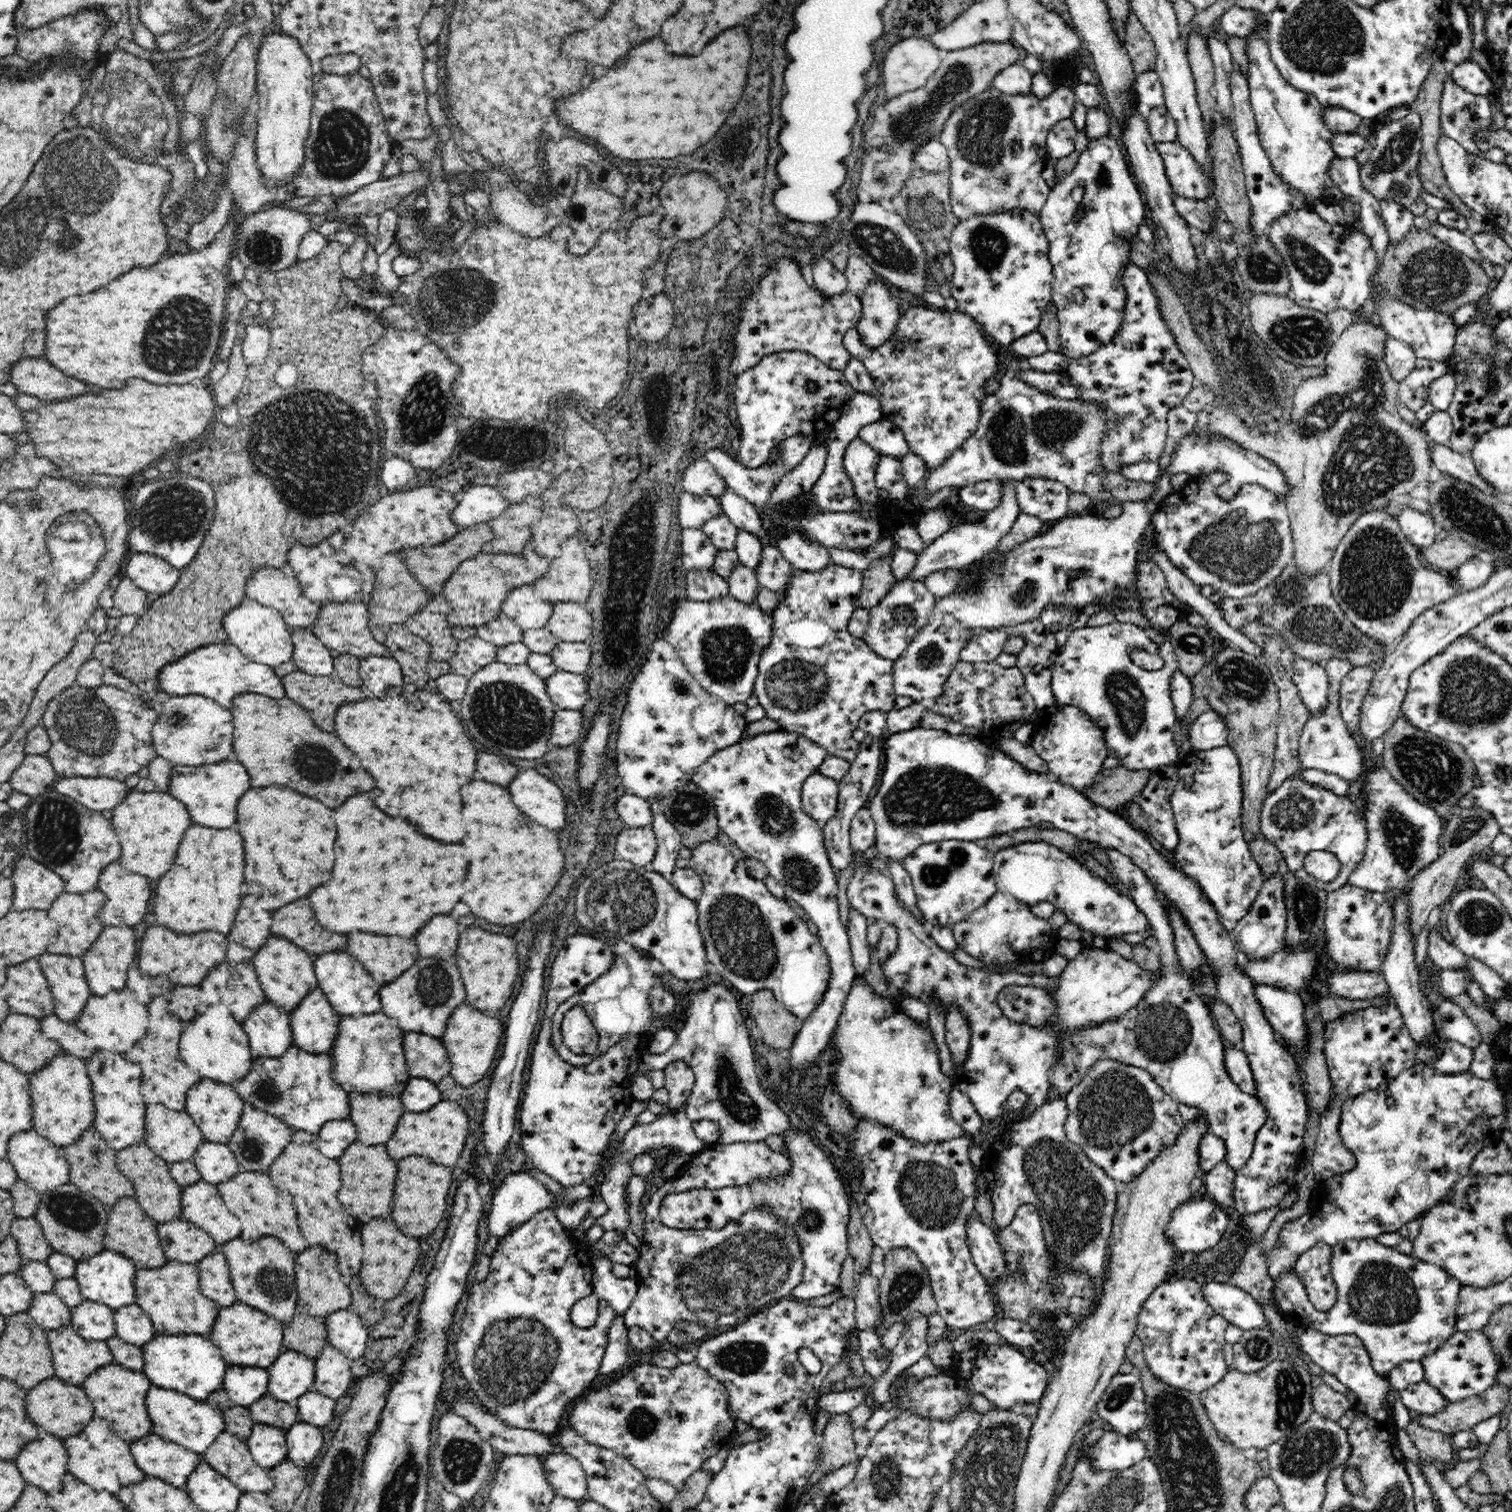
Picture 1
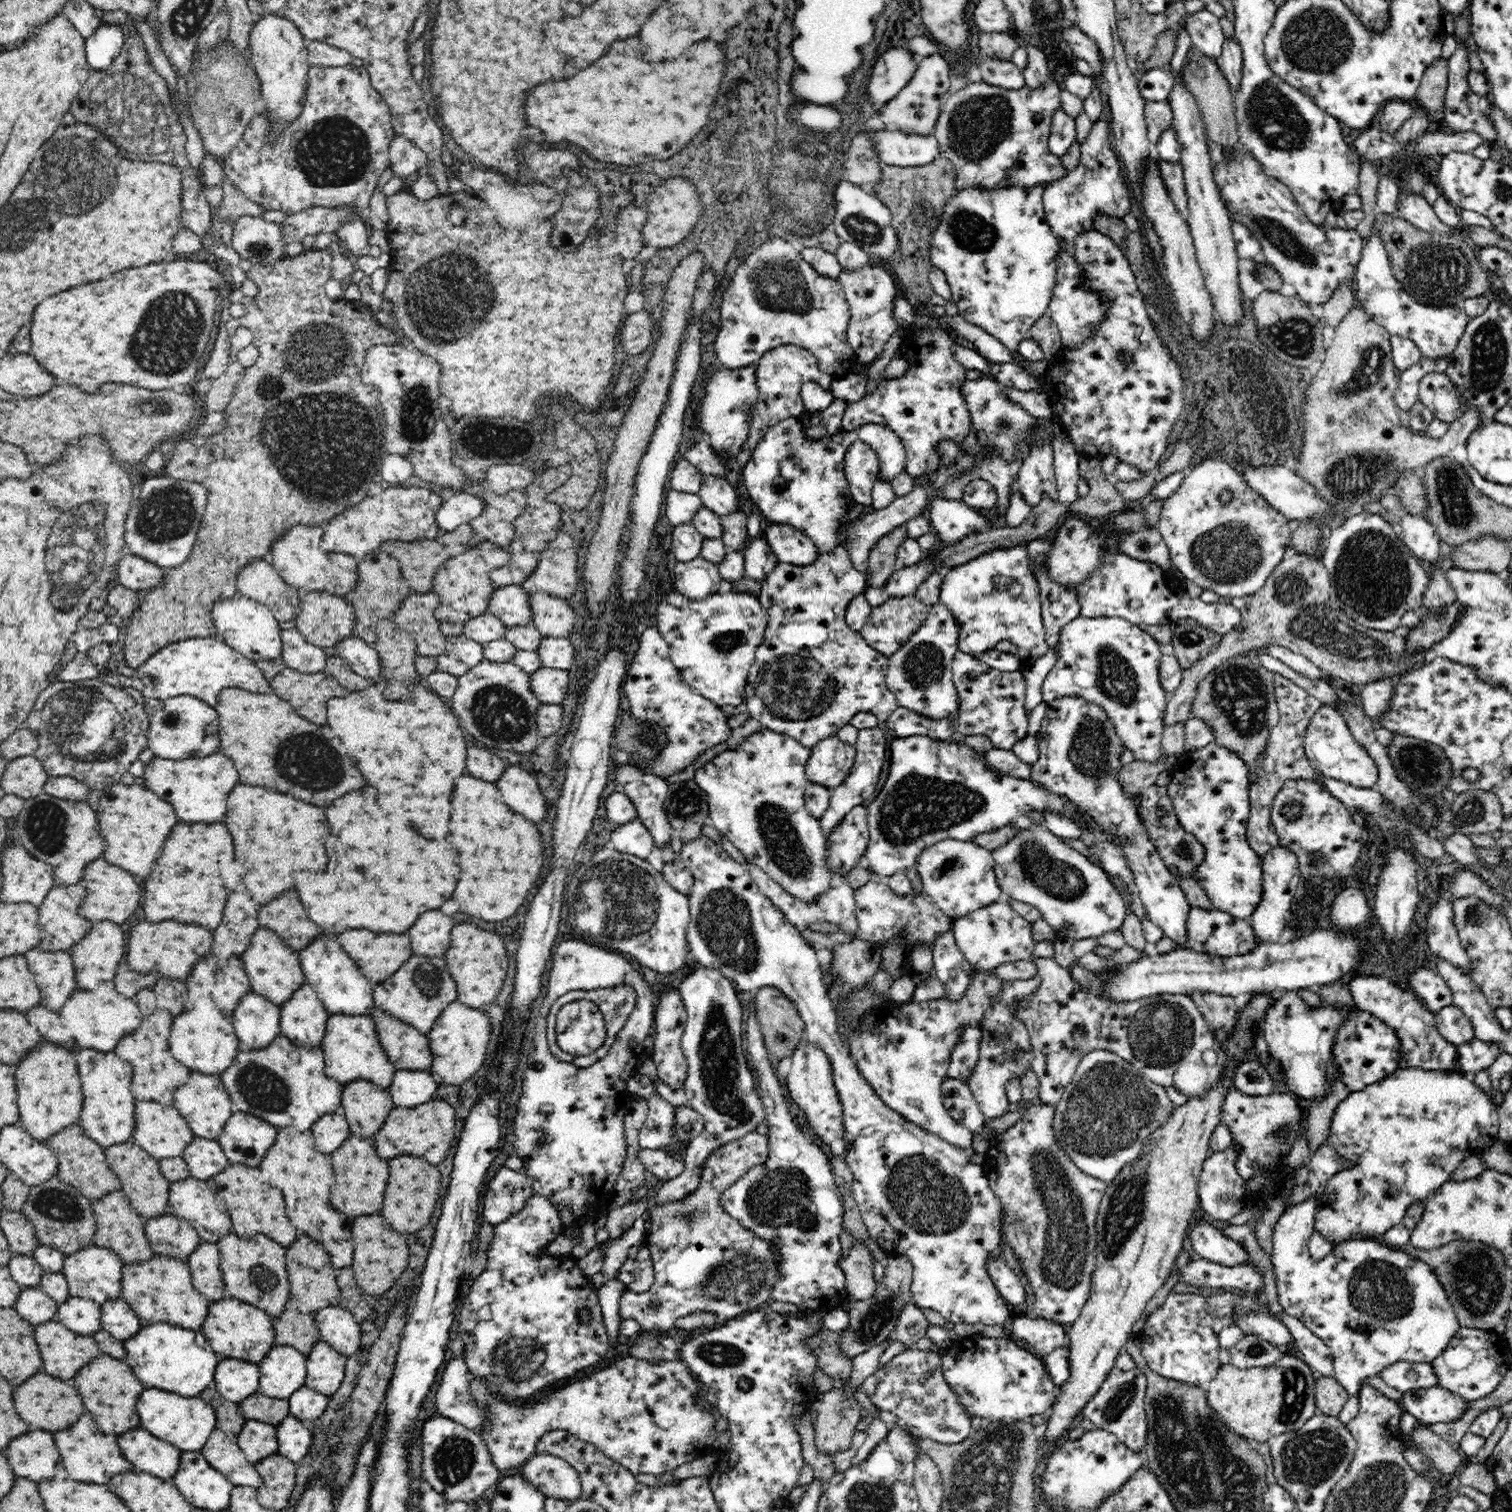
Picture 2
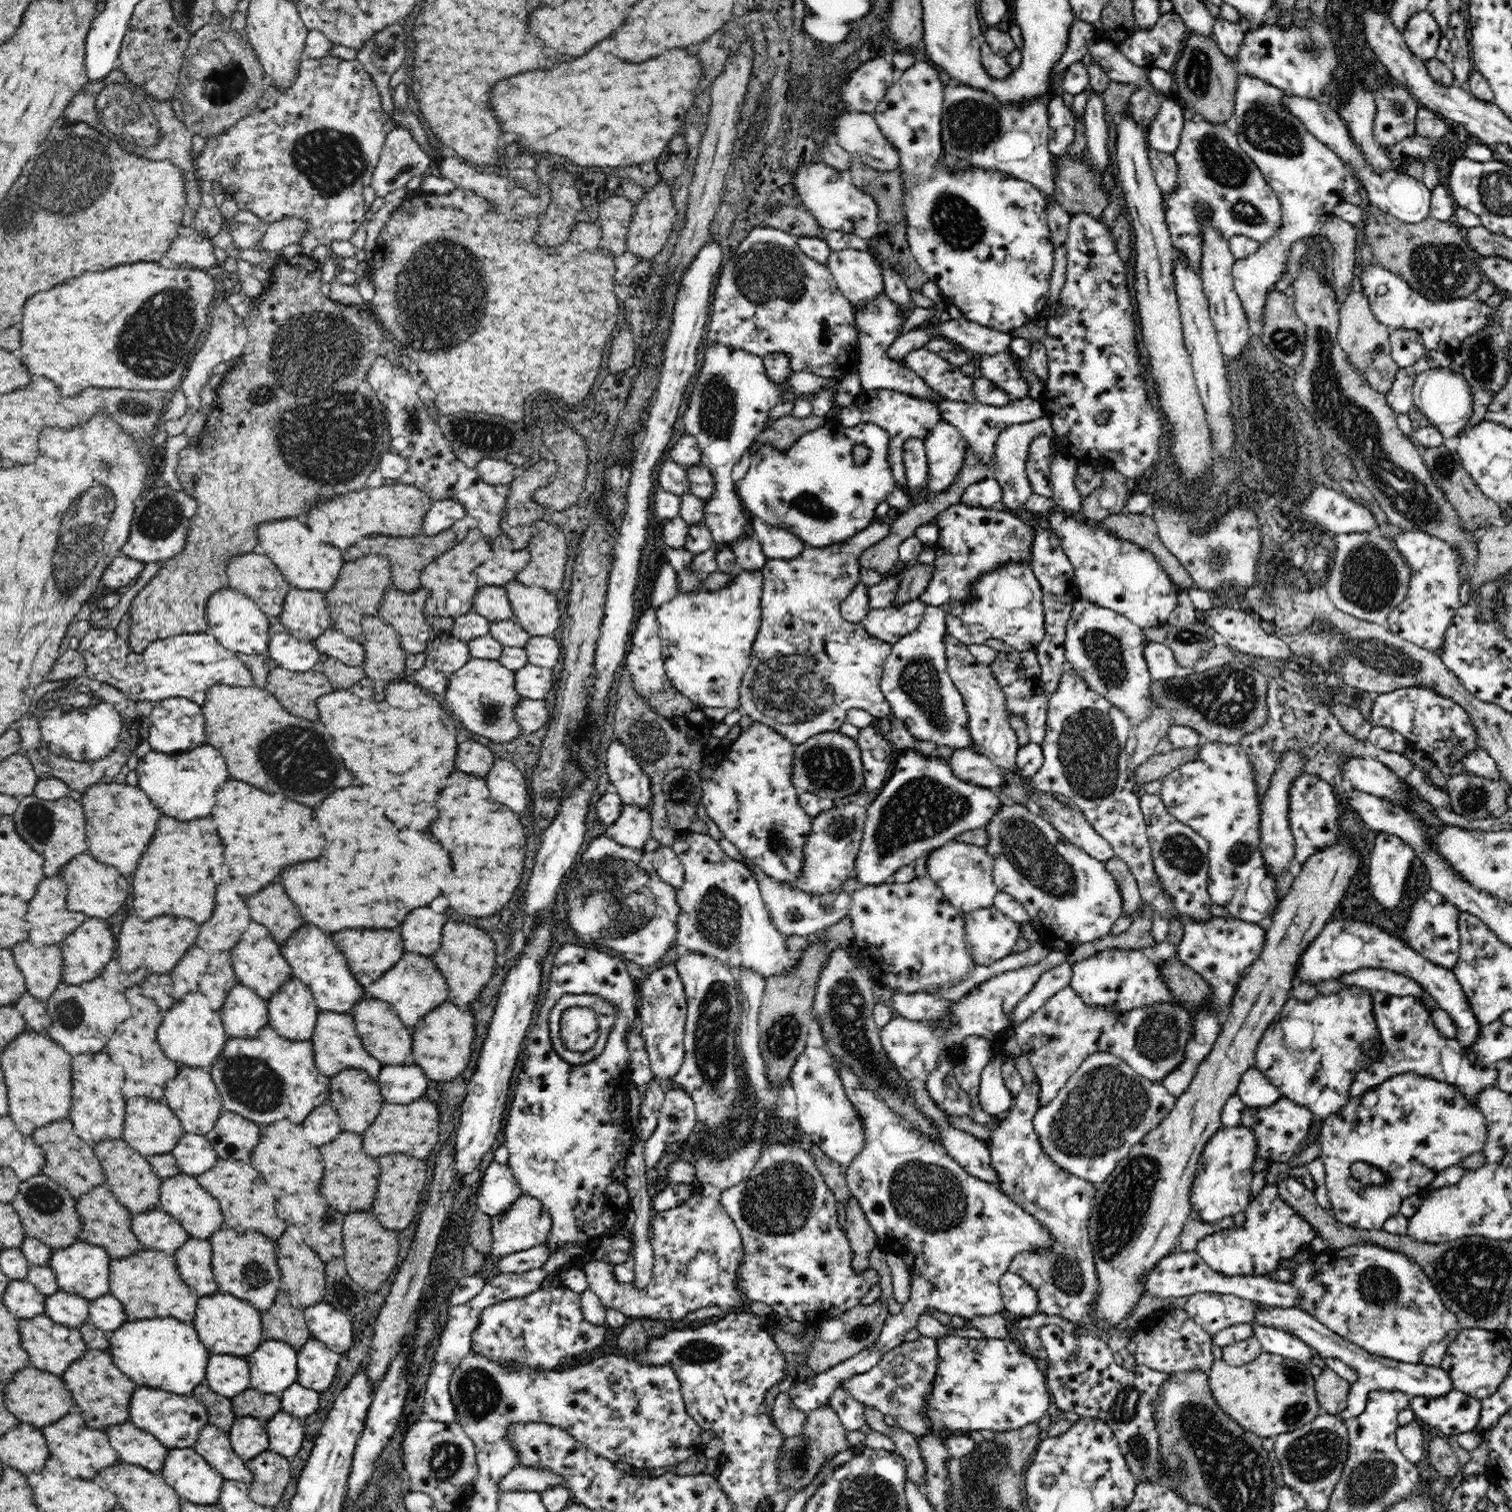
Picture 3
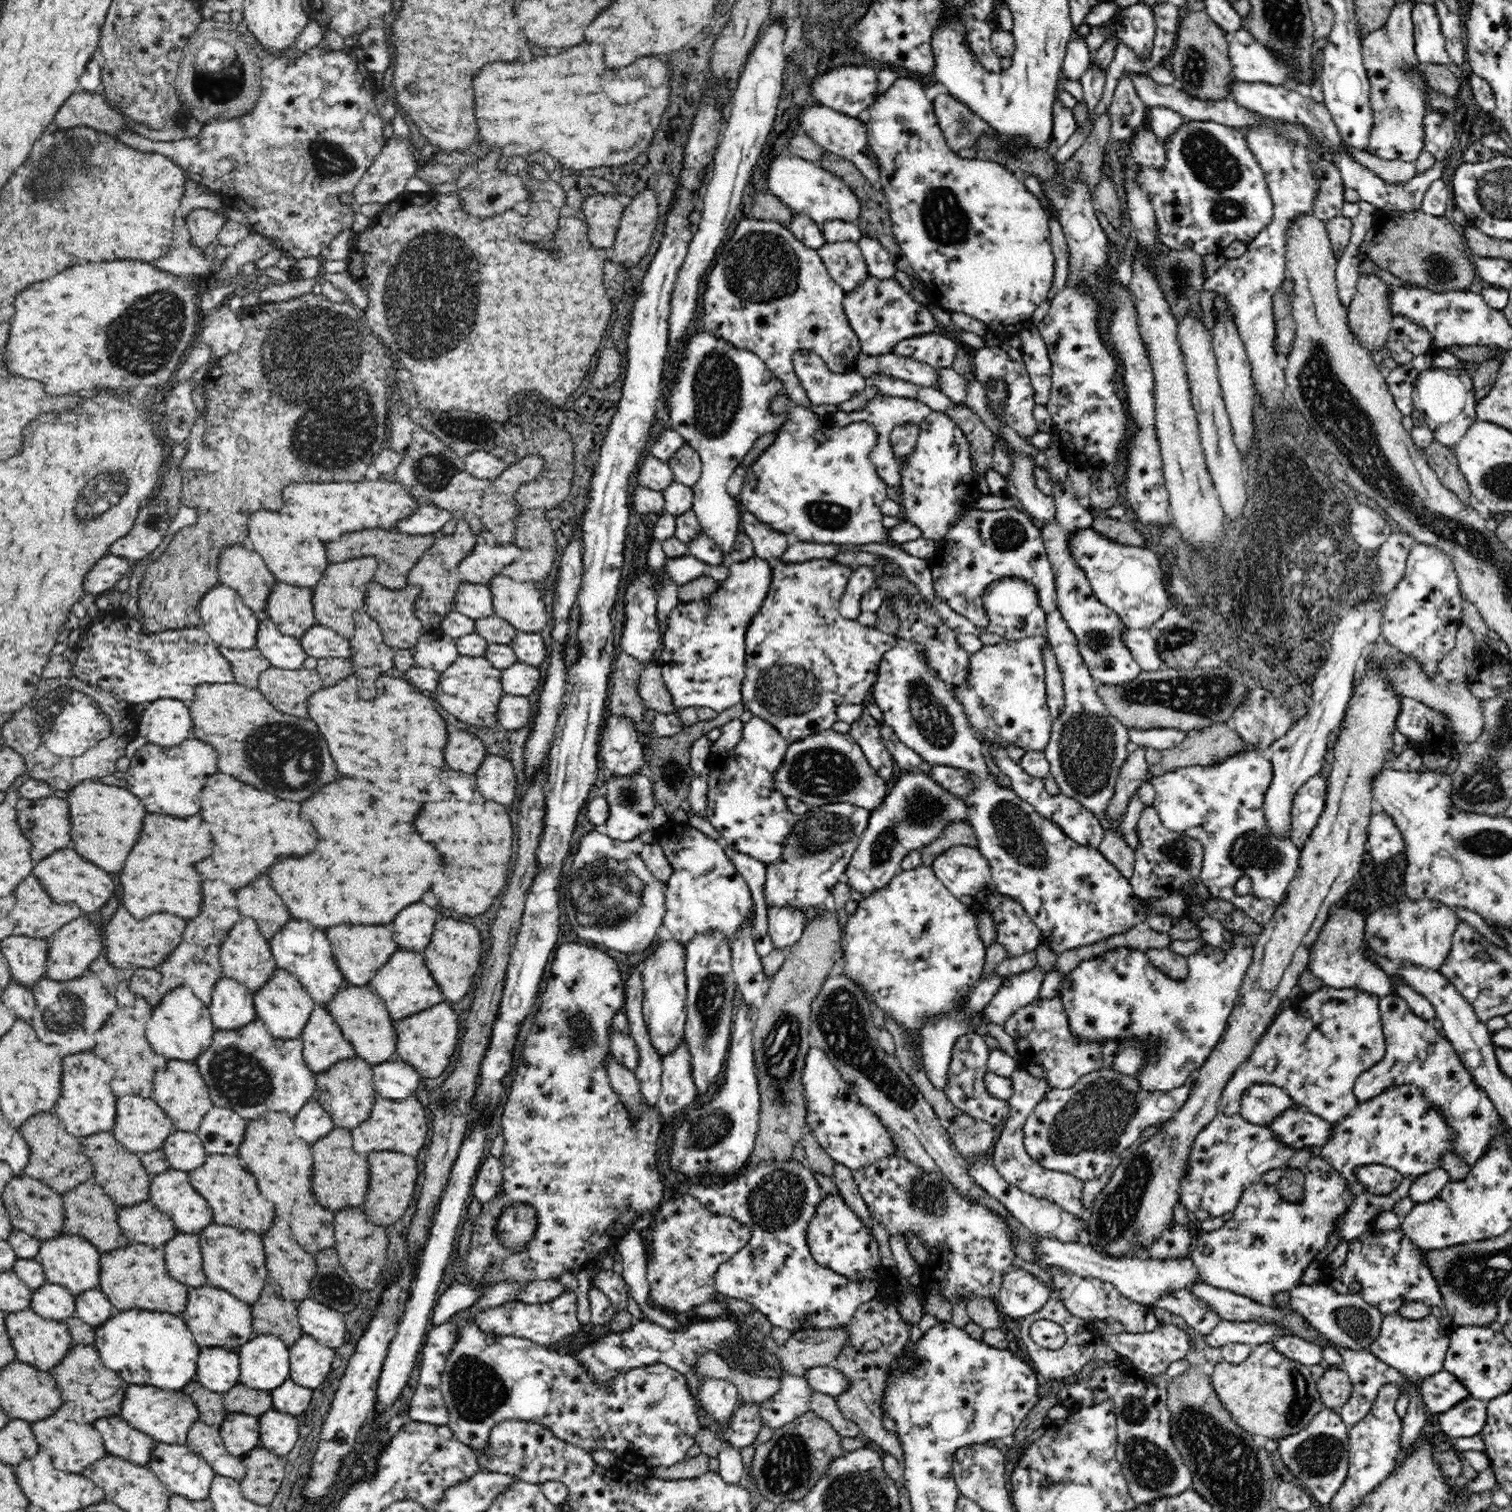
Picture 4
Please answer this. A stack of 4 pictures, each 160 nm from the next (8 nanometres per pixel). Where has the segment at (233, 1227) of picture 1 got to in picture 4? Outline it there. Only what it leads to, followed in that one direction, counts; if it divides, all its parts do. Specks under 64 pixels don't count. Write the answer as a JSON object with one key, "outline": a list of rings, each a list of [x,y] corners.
{"outline":[[[170,1168],[160,1174],[153,1175],[150,1180],[150,1190],[147,1191],[147,1200],[170,1217],[177,1232],[198,1235],[203,1227],[213,1223],[210,1207],[206,1205],[204,1197],[194,1189],[188,1178],[188,1173],[183,1170]]]}

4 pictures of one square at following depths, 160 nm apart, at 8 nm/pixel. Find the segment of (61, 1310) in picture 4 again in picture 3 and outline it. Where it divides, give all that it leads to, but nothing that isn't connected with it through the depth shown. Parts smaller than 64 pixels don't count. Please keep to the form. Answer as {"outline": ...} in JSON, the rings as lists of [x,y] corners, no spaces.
{"outline":[[[59,1290],[44,1298],[44,1312],[54,1322],[77,1328],[88,1321],[90,1301],[74,1293]]]}

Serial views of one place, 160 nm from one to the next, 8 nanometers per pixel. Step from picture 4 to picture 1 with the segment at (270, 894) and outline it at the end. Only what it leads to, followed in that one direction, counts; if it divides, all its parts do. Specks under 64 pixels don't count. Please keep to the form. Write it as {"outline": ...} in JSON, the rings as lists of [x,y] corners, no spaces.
{"outline":[[[296,900],[276,910],[272,920],[270,932],[302,947],[312,958],[324,951],[346,950],[346,934],[344,942],[340,942],[340,934],[336,934],[338,940],[334,942],[334,934],[316,922],[314,910],[306,900]]]}

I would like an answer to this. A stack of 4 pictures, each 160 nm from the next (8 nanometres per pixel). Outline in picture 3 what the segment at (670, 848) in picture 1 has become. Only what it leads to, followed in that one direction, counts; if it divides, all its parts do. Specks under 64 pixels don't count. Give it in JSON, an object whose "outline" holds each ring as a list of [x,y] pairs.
{"outline":[[[612,742],[606,752],[606,770],[623,803],[638,803],[646,810],[652,804],[652,789],[646,771],[622,742]]]}

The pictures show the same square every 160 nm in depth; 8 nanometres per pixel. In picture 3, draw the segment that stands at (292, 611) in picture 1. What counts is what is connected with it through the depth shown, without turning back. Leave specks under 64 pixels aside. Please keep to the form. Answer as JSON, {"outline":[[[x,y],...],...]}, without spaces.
{"outline":[[[258,552],[234,556],[226,564],[230,589],[242,591],[262,609],[266,616],[279,616],[286,592],[291,589],[270,557]]]}

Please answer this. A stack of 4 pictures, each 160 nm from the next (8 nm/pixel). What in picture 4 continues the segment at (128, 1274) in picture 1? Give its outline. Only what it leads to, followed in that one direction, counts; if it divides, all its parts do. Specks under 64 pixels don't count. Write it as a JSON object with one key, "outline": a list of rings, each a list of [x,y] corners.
{"outline":[[[62,1232],[54,1238],[42,1240],[35,1258],[42,1266],[43,1276],[48,1283],[60,1285],[76,1296],[87,1289],[98,1288],[99,1254],[98,1249],[86,1239],[76,1234]]]}

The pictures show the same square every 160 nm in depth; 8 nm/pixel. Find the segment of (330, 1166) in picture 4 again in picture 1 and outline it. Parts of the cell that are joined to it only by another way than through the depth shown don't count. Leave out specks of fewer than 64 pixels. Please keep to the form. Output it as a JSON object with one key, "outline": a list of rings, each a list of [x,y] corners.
{"outline":[[[362,1142],[352,1144],[338,1160],[342,1168],[342,1188],[338,1190],[340,1206],[354,1218],[370,1222],[370,1218],[390,1216],[390,1198],[394,1192],[396,1160],[386,1154],[386,1146],[364,1146]]]}

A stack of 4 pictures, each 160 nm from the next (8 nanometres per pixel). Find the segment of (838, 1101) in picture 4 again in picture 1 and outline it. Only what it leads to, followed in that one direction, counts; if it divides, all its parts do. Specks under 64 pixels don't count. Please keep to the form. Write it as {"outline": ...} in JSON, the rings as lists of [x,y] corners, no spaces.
{"outline":[[[784,730],[761,733],[742,739],[707,758],[706,762],[695,770],[691,781],[714,799],[718,828],[725,832],[746,856],[762,861],[768,868],[770,876],[776,878],[776,881],[781,884],[784,893],[805,910],[805,914],[818,928],[817,934],[820,937],[822,948],[828,956],[831,977],[821,1004],[808,1020],[801,1022],[801,1028],[790,1047],[792,1070],[798,1072],[800,1068],[813,1067],[813,1078],[805,1080],[801,1077],[800,1081],[816,1081],[815,1069],[818,1066],[818,1060],[834,1035],[846,998],[852,990],[851,986],[857,976],[857,970],[853,965],[849,929],[844,927],[838,914],[838,896],[836,895],[838,879],[823,841],[823,830],[814,819],[805,813],[801,805],[802,785],[804,785],[806,777],[817,771],[827,753],[828,751],[824,747],[814,744],[814,741],[807,740],[806,737],[799,736],[798,733]]]}

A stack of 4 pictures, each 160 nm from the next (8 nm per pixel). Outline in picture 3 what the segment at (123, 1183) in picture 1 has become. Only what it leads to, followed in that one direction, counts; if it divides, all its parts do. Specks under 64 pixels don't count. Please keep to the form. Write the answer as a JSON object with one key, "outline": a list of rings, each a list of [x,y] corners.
{"outline":[[[69,1118],[56,1120],[48,1123],[47,1126],[36,1128],[31,1137],[39,1147],[42,1147],[44,1164],[41,1167],[41,1174],[62,1185],[74,1198],[78,1199],[92,1187],[105,1184],[106,1176],[103,1174],[102,1165],[95,1155],[92,1143],[75,1134]]]}

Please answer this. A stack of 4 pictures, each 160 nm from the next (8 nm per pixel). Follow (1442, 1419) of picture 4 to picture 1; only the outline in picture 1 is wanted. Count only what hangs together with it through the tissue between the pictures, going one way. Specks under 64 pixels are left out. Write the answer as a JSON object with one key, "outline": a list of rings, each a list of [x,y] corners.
{"outline":[[[1426,1381],[1411,1384],[1399,1391],[1403,1403],[1413,1415],[1433,1415],[1445,1409],[1449,1403],[1442,1394]]]}

